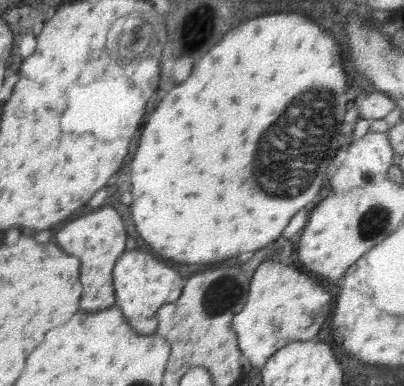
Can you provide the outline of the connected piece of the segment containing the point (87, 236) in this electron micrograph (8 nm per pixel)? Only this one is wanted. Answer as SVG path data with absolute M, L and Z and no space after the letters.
M99 207L91 213L77 217L75 221L67 223L57 235L57 243L69 255L77 255L81 261L81 283L83 283L83 297L81 297L81 311L99 311L107 309L116 303L111 271L117 257L125 251L125 227L119 213L111 207Z

